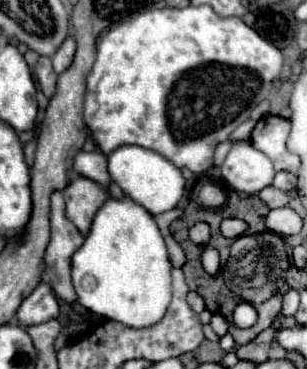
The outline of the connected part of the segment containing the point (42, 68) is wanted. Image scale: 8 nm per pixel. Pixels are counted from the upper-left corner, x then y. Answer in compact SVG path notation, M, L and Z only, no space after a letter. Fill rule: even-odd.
M40 56L38 64L34 66L34 76L36 76L36 80L38 80L40 90L44 92L44 96L52 98L54 92L56 92L56 80L58 80L58 74L54 72L50 58Z

